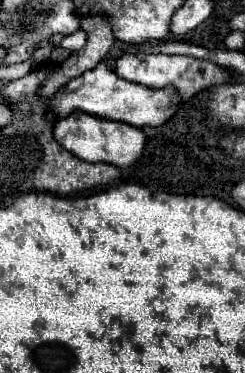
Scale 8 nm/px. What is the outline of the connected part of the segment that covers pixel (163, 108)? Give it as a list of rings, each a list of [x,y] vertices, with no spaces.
[[[100,62],[94,70],[84,72],[82,76],[70,80],[64,88],[60,88],[60,92],[56,92],[54,102],[50,102],[50,110],[56,116],[68,116],[72,110],[82,110],[100,118],[126,122],[136,128],[158,128],[164,126],[172,116],[176,116],[180,104],[182,98],[174,86],[148,88],[136,82],[128,82],[118,78],[104,62]]]

